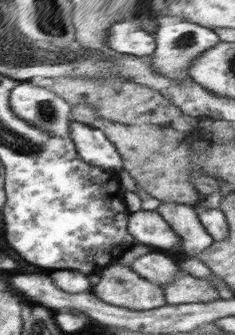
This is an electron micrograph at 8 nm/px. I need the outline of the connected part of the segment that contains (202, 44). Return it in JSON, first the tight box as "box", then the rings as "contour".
{"box":[149,16,219,82],"contour":[[[156,16],[156,47],[149,59],[149,66],[158,76],[162,74],[162,78],[180,82],[184,78],[191,80],[188,71],[190,64],[198,58],[206,48],[212,48],[219,41],[218,35],[212,29],[192,24],[180,16]]]}

